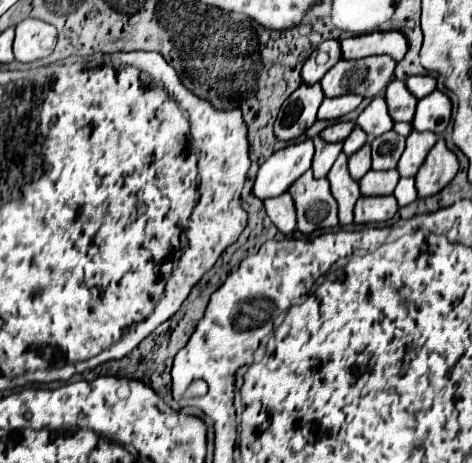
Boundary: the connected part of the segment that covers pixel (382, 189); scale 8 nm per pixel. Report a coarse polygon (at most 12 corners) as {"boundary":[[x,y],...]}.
{"boundary":[[368,171],[362,195],[392,195],[398,171]]}

